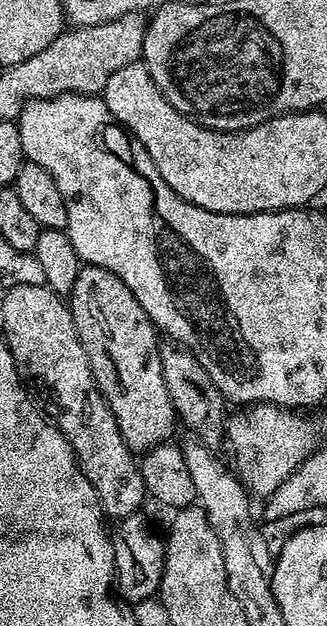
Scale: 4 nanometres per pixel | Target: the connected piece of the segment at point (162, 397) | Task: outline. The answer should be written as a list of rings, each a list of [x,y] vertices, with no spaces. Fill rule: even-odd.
[[[83,265],[75,279],[73,289],[68,294],[68,305],[96,385],[110,406],[115,424],[128,448],[133,453],[143,454],[154,446],[165,443],[171,437],[168,435],[171,434],[172,427],[177,427],[178,417],[170,402],[170,394],[166,390],[166,378],[162,378],[161,347],[157,329],[142,306],[138,304],[138,300],[134,298],[133,292],[112,271]]]

